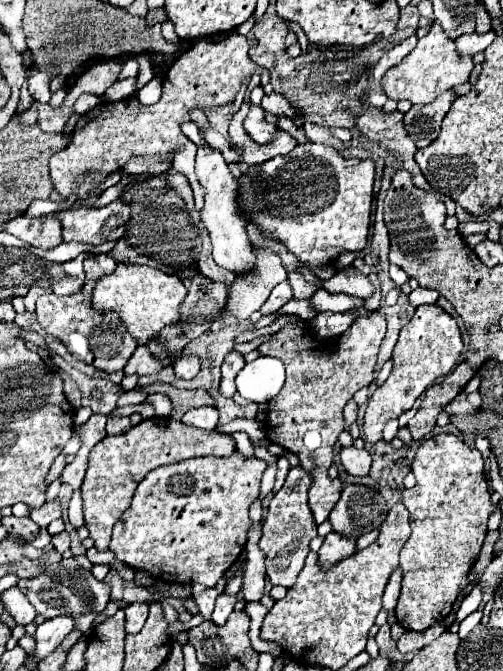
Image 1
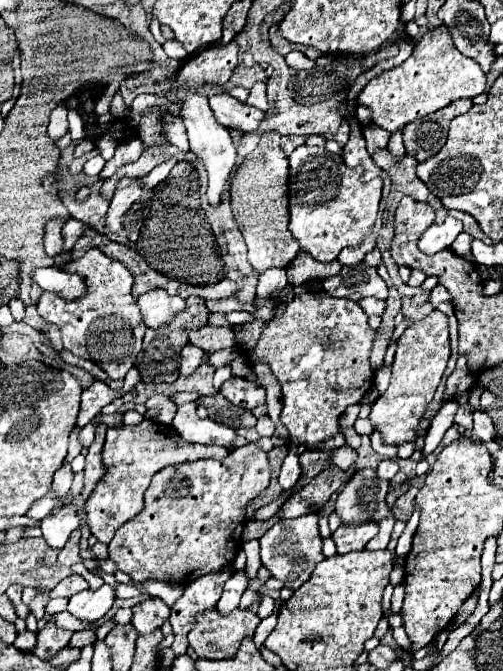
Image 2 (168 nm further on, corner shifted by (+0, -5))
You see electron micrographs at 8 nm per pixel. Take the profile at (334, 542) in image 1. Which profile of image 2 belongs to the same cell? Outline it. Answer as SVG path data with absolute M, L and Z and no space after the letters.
M365 521L365 523L351 523L351 525L341 525L333 533L333 541L337 545L337 553L345 555L349 551L363 551L365 545L379 533L379 523L375 521Z

